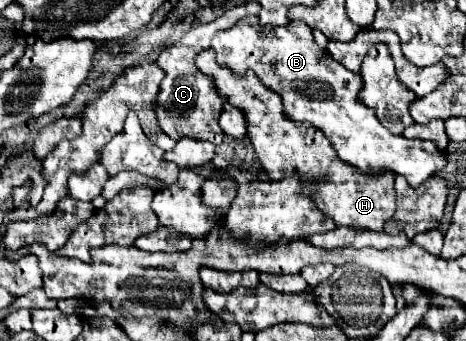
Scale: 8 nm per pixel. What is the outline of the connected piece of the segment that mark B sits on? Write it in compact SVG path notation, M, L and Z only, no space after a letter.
M256 16L244 18L233 28L215 34L211 48L217 52L217 62L229 66L235 74L253 70L265 86L281 94L285 112L291 120L311 122L323 130L341 160L363 172L369 172L369 168L391 168L395 174L405 176L413 186L445 168L447 152L439 150L435 142L407 140L405 136L395 136L381 126L373 108L359 102L359 92L363 88L361 74L349 72L345 66L335 62L329 52L319 48L313 40L313 30L305 22L291 22L287 26L256 26L255 19Z

